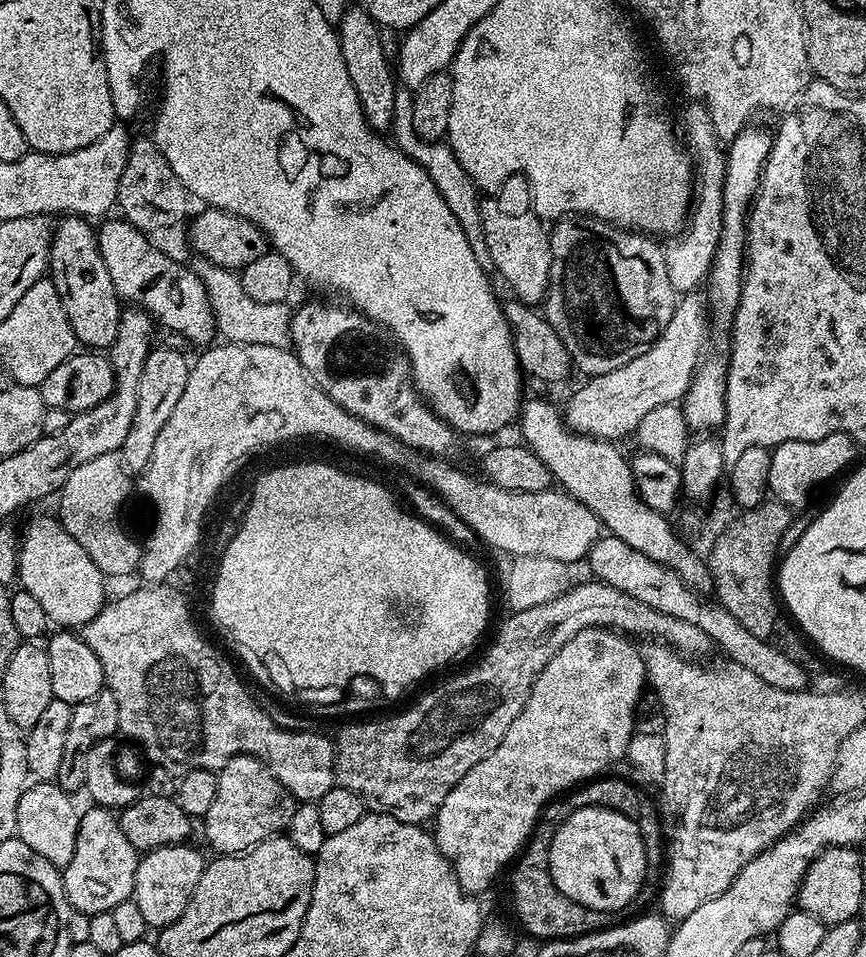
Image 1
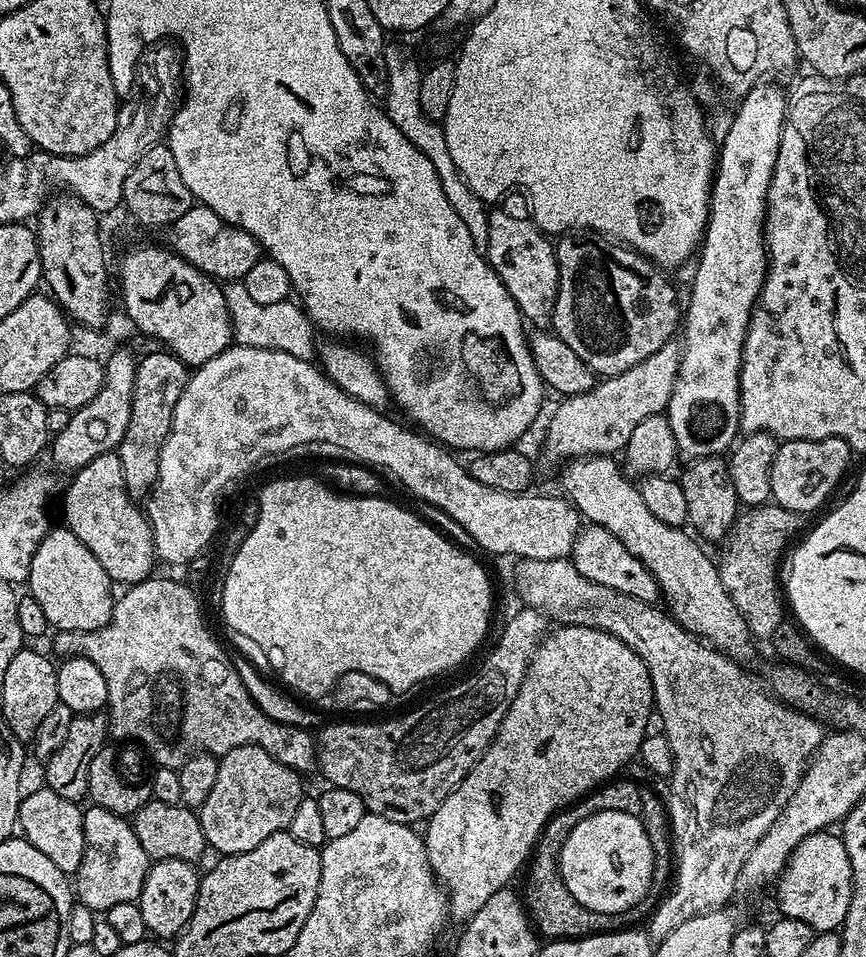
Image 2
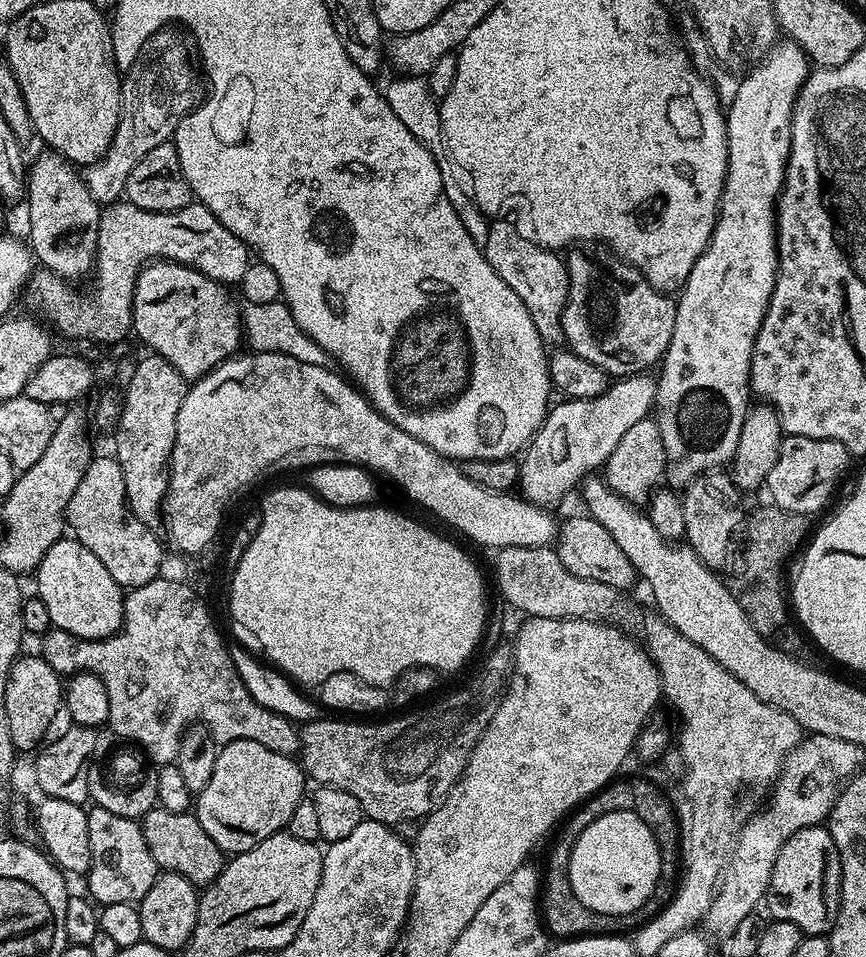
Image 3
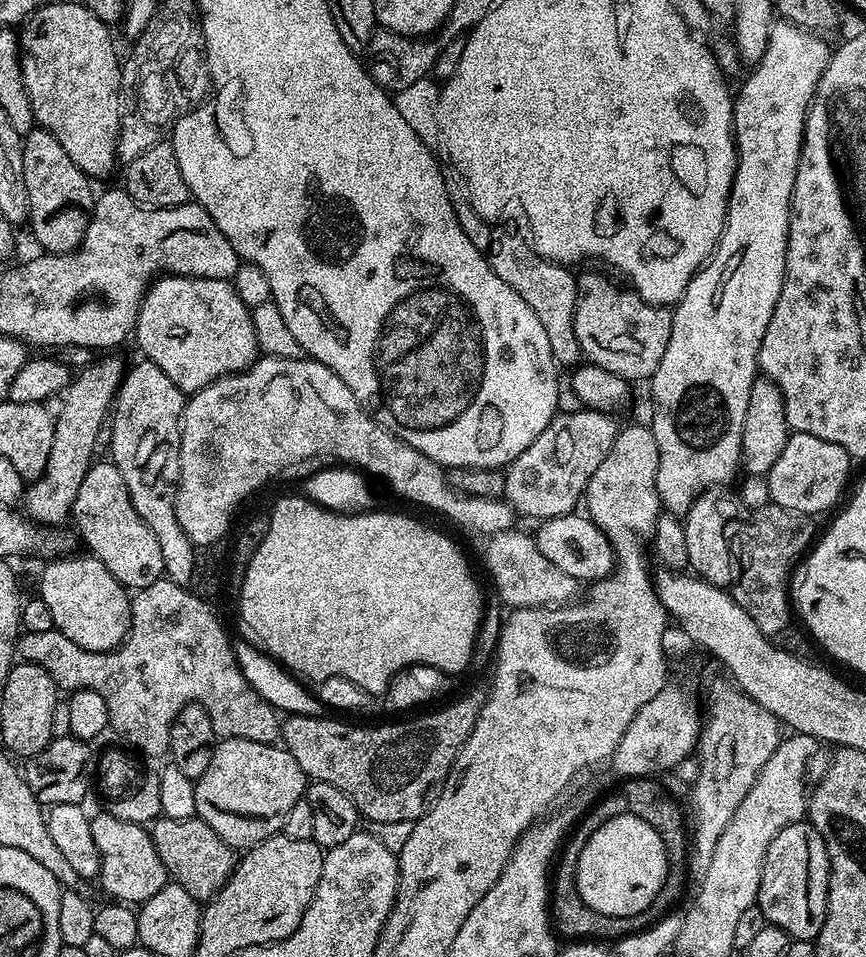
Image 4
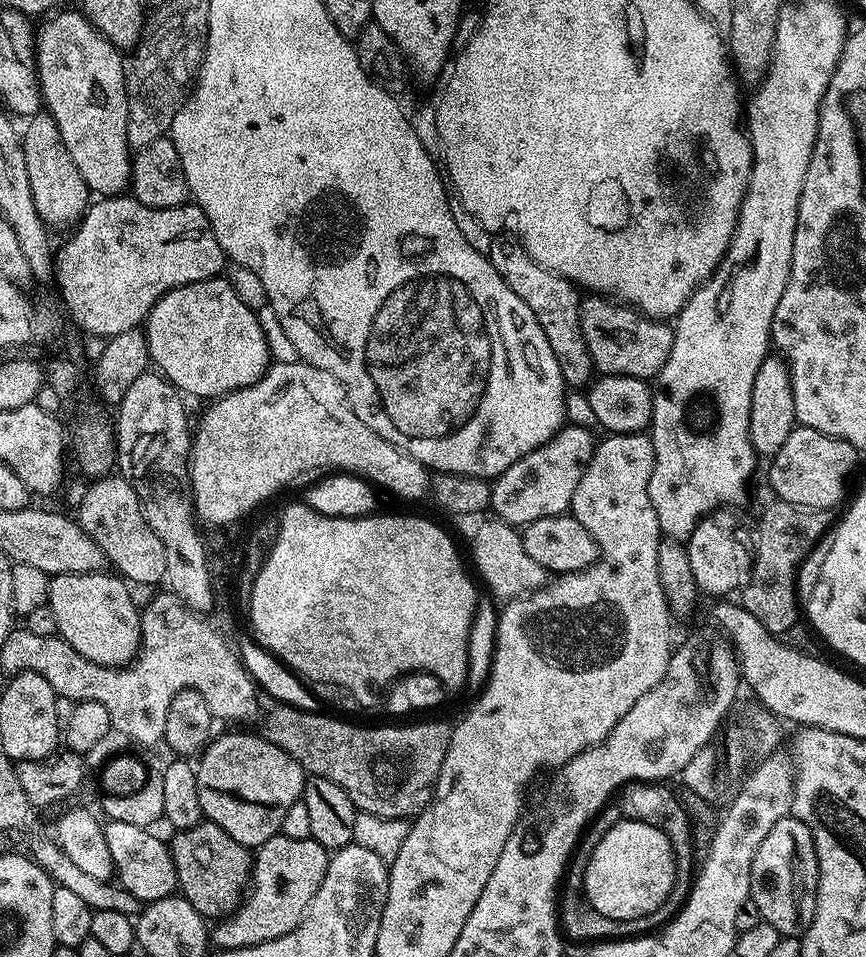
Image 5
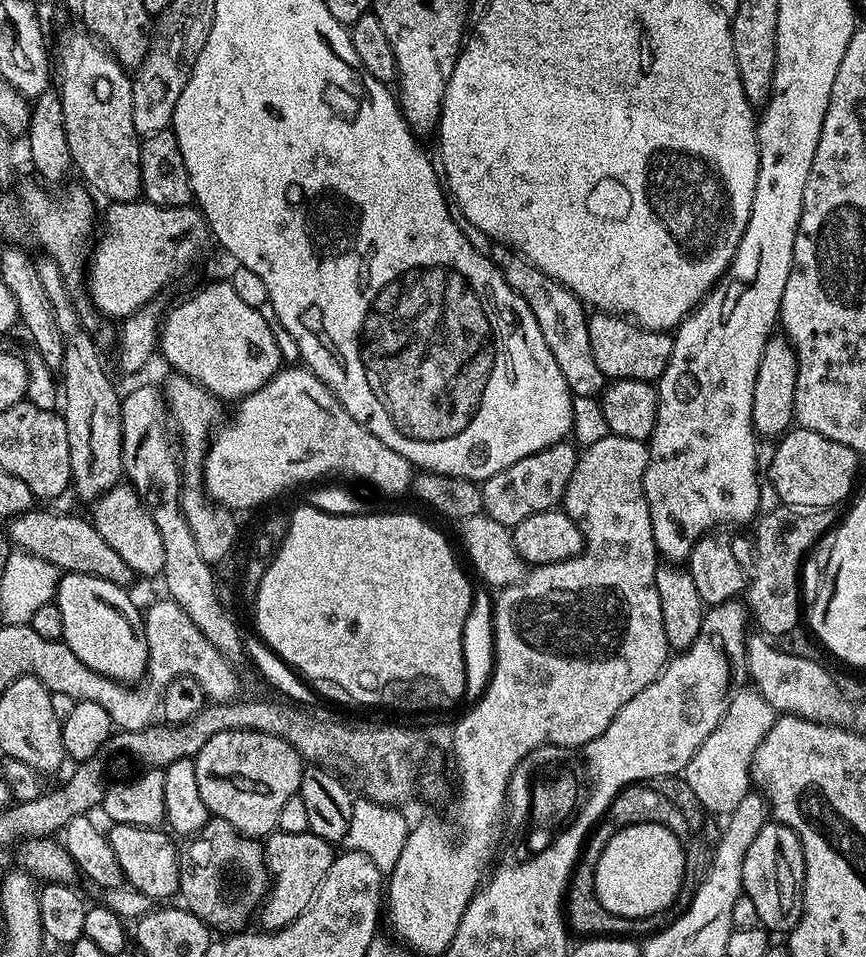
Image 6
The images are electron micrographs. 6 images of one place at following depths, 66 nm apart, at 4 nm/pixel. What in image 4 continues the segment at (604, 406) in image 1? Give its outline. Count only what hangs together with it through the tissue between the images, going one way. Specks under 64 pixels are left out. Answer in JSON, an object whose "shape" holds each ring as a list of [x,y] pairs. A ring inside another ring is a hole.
{"shape":[[[561,411],[550,426],[546,426],[546,430],[542,430],[542,434],[538,434],[538,438],[534,438],[534,442],[530,442],[530,446],[507,465],[503,499],[521,517],[529,516],[533,522],[539,522],[576,512],[594,470],[598,470],[602,458],[610,454],[610,446],[618,431],[615,415],[579,411]]]}

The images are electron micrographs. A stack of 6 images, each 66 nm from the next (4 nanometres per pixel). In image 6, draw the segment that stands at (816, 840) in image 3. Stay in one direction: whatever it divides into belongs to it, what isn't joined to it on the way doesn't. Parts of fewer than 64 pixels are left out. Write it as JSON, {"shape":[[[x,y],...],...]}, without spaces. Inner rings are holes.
{"shape":[[[766,822],[744,855],[742,862],[743,895],[754,902],[758,918],[769,933],[792,931],[804,907],[804,855],[802,842],[785,824]]]}

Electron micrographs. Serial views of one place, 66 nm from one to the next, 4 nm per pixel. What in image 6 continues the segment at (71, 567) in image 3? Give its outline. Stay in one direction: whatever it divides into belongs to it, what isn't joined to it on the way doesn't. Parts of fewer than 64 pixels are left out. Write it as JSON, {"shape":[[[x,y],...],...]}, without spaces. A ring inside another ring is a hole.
{"shape":[[[65,572],[60,577],[60,584],[56,587],[54,603],[62,612],[63,641],[94,670],[112,680],[121,682],[141,681],[148,669],[148,643],[144,637],[144,618],[141,609],[136,609],[134,601],[128,597],[127,587],[106,582],[106,578],[87,576],[77,572]]]}

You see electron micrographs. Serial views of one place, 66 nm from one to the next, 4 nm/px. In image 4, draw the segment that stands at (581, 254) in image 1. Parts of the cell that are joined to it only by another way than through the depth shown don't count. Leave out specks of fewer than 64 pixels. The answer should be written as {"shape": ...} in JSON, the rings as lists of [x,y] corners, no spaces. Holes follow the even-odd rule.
{"shape":[[[584,272],[576,276],[574,334],[578,334],[581,353],[597,368],[618,374],[629,382],[647,381],[658,370],[658,362],[662,362],[662,354],[666,354],[666,342],[670,342],[671,333],[672,312],[667,307],[646,302],[631,287],[619,288],[600,272]]]}

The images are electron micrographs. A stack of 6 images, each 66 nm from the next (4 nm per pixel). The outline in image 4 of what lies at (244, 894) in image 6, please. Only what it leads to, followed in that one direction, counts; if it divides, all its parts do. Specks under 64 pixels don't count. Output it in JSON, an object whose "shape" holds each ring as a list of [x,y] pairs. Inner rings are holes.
{"shape":[[[160,818],[151,825],[150,831],[154,846],[158,850],[158,858],[162,858],[169,877],[196,900],[201,902],[211,900],[236,869],[237,853],[199,818],[191,820]]]}

